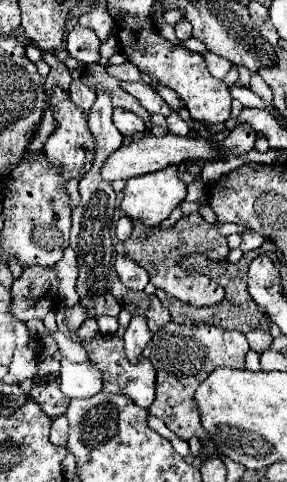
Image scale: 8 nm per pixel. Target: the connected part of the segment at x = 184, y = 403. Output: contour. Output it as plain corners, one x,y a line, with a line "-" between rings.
168,322
164,328
160,328
160,332
152,336
150,346
150,362
156,368
156,400
148,408
148,412
160,418
182,440
190,440
192,436
200,438
202,444
208,448
208,456
216,456
218,452
200,424
200,416
194,406
194,390
200,386
204,378
210,376
210,372
214,372
220,366
244,368
244,356
250,350
244,334
206,324
186,326

